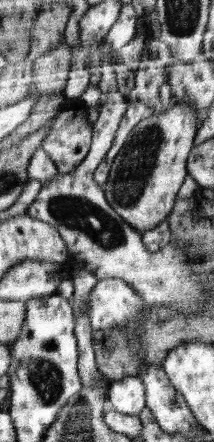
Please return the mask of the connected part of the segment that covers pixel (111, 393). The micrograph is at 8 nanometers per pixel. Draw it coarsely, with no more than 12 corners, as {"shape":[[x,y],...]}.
{"shape":[[140,376],[108,383],[107,399],[120,413],[138,415],[147,406]]}

